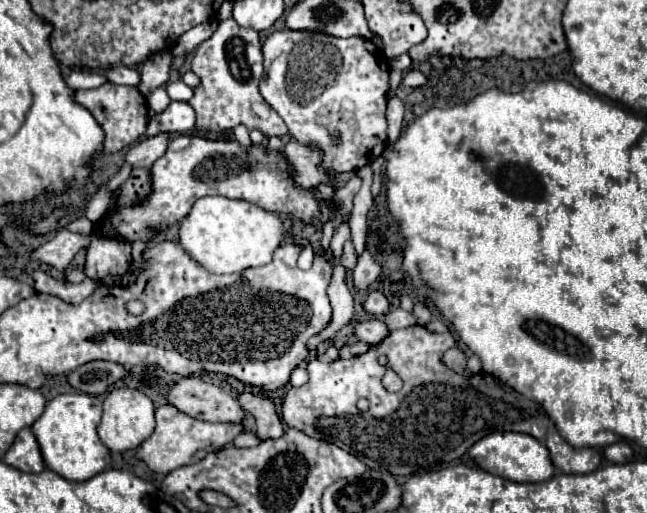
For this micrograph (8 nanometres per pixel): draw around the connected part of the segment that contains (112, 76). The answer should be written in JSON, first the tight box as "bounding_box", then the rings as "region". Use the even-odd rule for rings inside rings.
{"bounding_box":[103,66,141,86],"region":[[[111,66],[103,72],[103,76],[113,82],[113,84],[125,84],[125,86],[139,86],[141,76],[135,68],[127,68],[127,66]]]}

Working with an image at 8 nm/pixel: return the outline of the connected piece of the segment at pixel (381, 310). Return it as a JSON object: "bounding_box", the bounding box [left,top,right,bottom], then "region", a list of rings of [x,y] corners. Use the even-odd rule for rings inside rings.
{"bounding_box":[365,292,389,316],"region":[[[371,292],[367,296],[365,310],[371,312],[371,314],[375,314],[375,316],[383,316],[389,310],[389,302],[387,302],[387,298],[381,292]]]}

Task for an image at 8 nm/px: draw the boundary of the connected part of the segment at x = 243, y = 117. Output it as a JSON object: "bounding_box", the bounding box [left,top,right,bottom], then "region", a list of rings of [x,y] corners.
{"bounding_box":[189,18,287,138],"region":[[[233,18],[219,22],[213,36],[197,48],[191,60],[191,72],[199,78],[199,84],[193,88],[193,98],[189,104],[197,114],[195,126],[199,130],[227,136],[235,126],[243,124],[247,130],[259,130],[265,138],[287,136],[285,122],[259,94],[259,82],[263,80],[261,60],[257,30],[243,28]]]}

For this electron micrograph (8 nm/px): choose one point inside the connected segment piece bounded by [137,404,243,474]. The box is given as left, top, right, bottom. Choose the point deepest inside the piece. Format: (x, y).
(178, 440)

